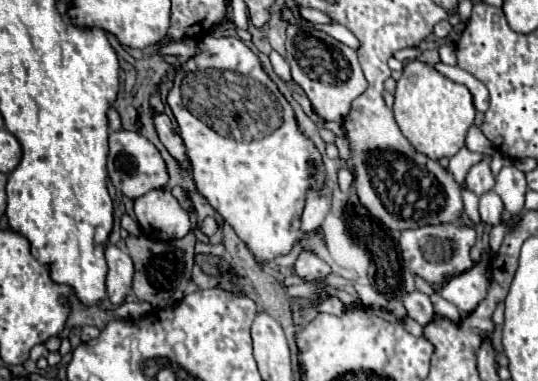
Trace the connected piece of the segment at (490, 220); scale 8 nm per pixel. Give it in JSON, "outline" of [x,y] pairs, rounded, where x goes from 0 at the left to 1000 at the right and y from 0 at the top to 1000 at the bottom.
{"outline":[[[905,504],[890,520],[890,562],[894,562],[898,583],[920,593],[928,583],[931,551],[935,551],[935,530],[928,525],[928,514],[920,504]]]}

